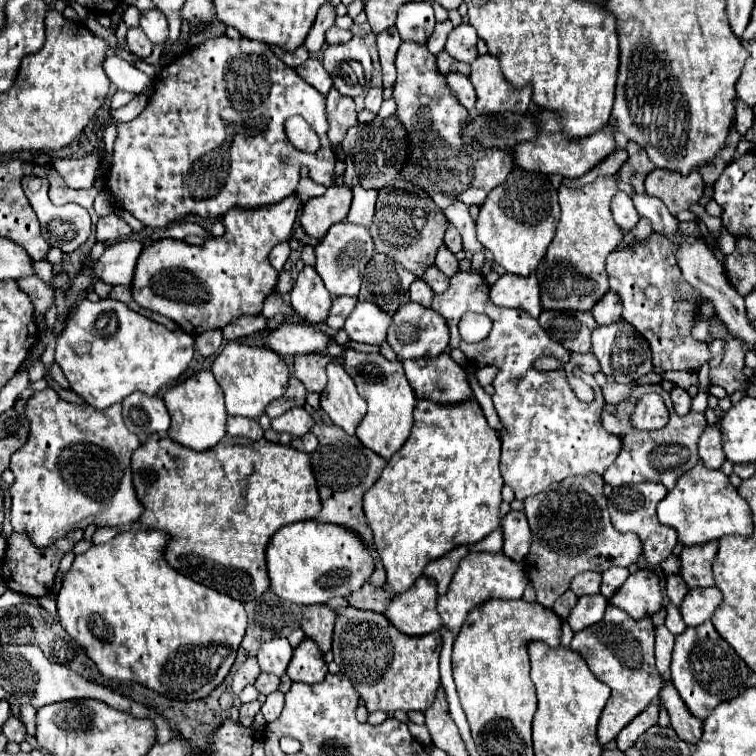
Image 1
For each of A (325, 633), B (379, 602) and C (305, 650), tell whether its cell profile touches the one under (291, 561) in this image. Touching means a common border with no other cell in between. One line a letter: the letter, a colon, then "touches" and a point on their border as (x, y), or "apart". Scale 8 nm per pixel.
A: touches (313, 604)
B: touches (356, 590)
C: apart

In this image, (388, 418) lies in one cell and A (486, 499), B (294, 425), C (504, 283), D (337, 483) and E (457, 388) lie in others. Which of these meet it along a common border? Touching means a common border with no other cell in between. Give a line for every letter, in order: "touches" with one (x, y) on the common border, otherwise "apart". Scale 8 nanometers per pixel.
A: touches (410, 431)
B: apart
C: apart
D: touches (369, 448)
E: touches (408, 380)

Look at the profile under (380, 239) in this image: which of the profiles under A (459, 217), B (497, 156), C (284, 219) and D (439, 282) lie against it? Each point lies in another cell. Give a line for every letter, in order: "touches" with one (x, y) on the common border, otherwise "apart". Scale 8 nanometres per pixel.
A: touches (446, 218)
B: touches (430, 198)
C: apart
D: touches (426, 270)

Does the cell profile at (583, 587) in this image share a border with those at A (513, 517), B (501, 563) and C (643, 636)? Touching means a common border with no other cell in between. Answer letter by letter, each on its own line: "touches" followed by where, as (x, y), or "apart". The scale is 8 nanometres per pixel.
A: apart
B: apart
C: apart

